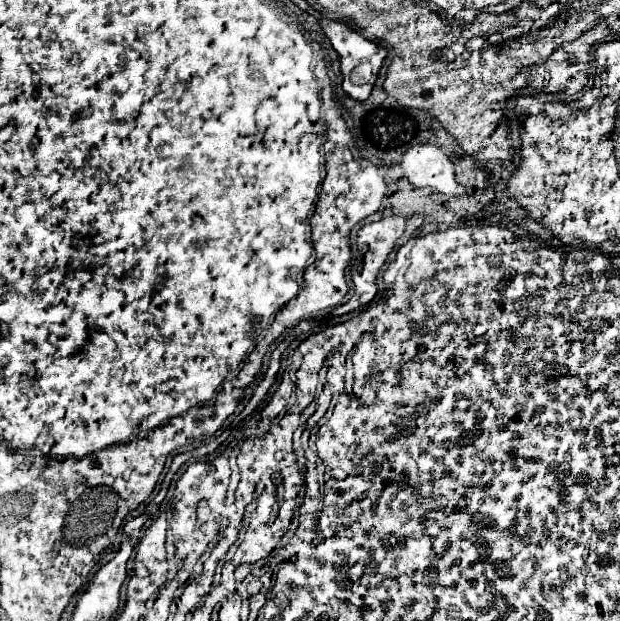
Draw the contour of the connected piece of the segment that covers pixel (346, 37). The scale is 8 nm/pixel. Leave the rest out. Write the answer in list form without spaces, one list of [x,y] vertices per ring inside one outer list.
[[[323,21],[323,31],[325,36],[329,37],[333,49],[341,57],[341,73],[343,73],[343,79],[345,79],[343,81],[345,93],[349,93],[357,101],[365,101],[373,91],[373,85],[377,81],[383,59],[387,57],[387,49],[369,41],[369,39],[365,39],[365,37],[361,37],[357,31],[349,29],[345,23],[339,23],[339,21]]]

